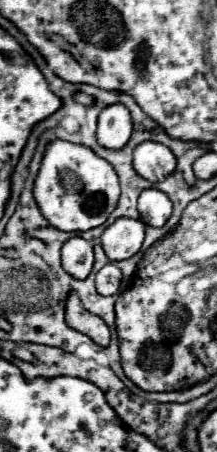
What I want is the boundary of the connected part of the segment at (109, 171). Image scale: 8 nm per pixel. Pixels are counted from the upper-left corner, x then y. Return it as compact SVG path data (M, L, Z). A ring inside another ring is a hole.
M56 139L46 147L42 167L34 183L34 197L52 227L66 233L78 233L106 223L108 215L118 205L120 185L118 175L108 161L88 147Z

